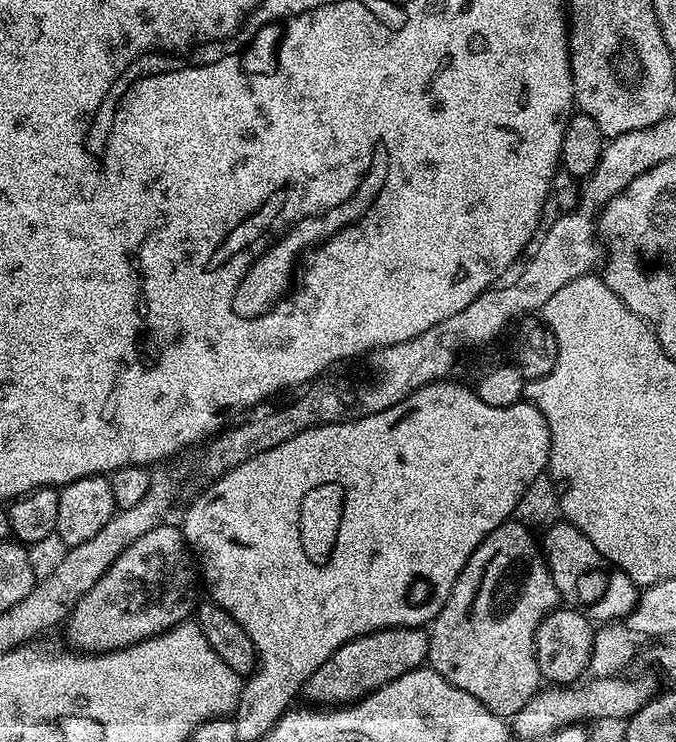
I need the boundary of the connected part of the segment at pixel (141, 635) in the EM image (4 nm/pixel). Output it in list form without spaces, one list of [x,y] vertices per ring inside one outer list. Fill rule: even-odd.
[[[168,523],[156,525],[138,538],[137,542],[128,546],[122,554],[118,554],[114,566],[110,566],[110,570],[106,570],[106,574],[102,574],[102,578],[74,606],[66,624],[68,640],[73,644],[69,645],[73,649],[84,654],[117,652],[120,648],[128,648],[131,644],[169,632],[185,623],[195,613],[198,603],[198,572],[194,567],[194,556],[184,540],[183,529]]]

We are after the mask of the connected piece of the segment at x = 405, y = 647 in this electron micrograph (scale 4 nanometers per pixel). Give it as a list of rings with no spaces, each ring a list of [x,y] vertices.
[[[423,627],[419,628],[383,628],[370,634],[362,634],[334,650],[314,674],[304,683],[302,696],[305,696],[307,703],[312,706],[343,706],[355,704],[356,701],[364,699],[374,690],[378,690],[384,684],[389,684],[394,678],[398,678],[407,672],[413,672],[421,667],[428,658],[428,633]]]

